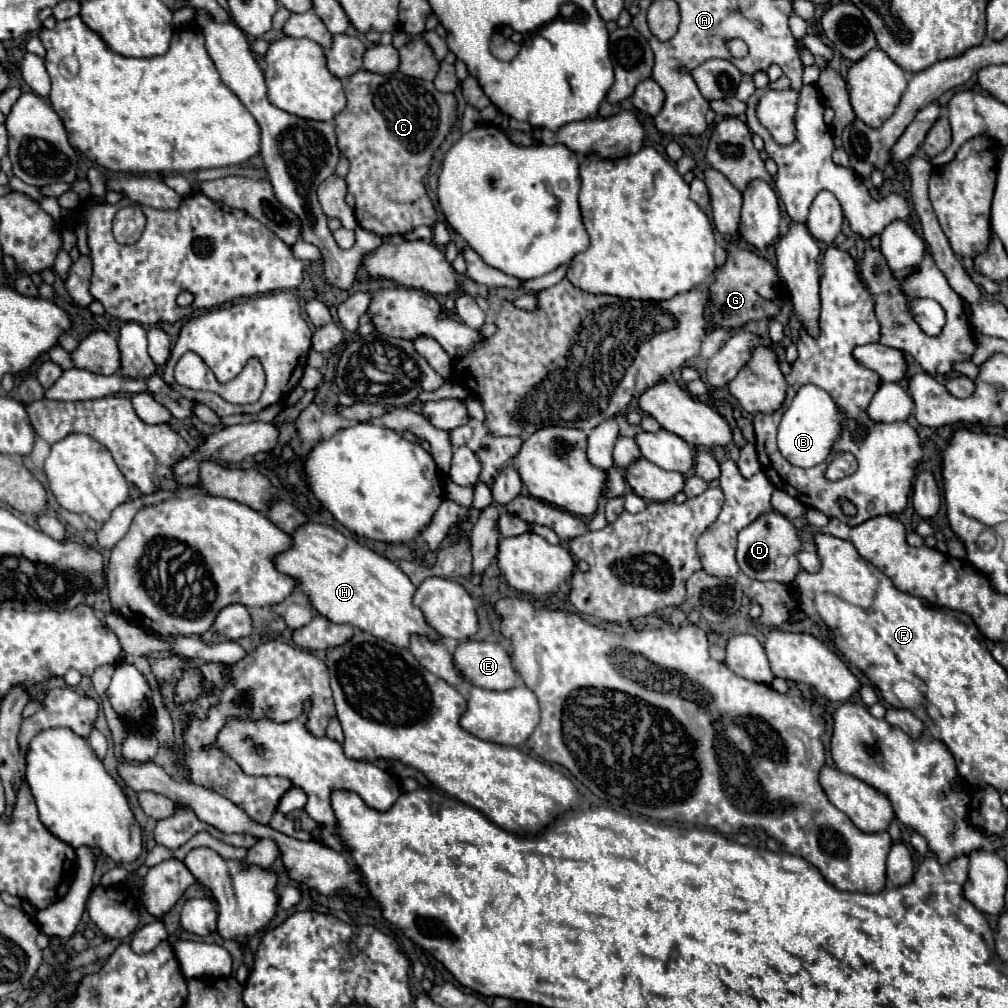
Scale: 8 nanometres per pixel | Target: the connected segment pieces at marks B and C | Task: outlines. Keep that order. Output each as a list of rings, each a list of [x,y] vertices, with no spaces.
[[[815,385],[801,387],[779,423],[777,445],[781,455],[797,467],[815,467],[823,463],[831,453],[833,443],[843,433],[843,419],[845,413],[837,407],[837,403],[833,403],[833,397],[829,393],[825,393],[821,387]]]
[[[365,69],[355,71],[343,79],[347,107],[333,119],[337,133],[337,147],[349,161],[347,191],[355,195],[357,223],[381,237],[401,235],[419,225],[433,227],[437,213],[423,187],[423,177],[429,171],[433,151],[443,143],[451,125],[457,119],[457,99],[453,93],[441,93],[431,81],[407,77],[399,71],[379,75]]]

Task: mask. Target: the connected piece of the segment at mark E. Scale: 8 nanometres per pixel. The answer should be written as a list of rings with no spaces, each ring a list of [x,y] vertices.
[[[461,641],[453,653],[461,677],[477,687],[505,691],[517,683],[509,653],[491,641]]]

